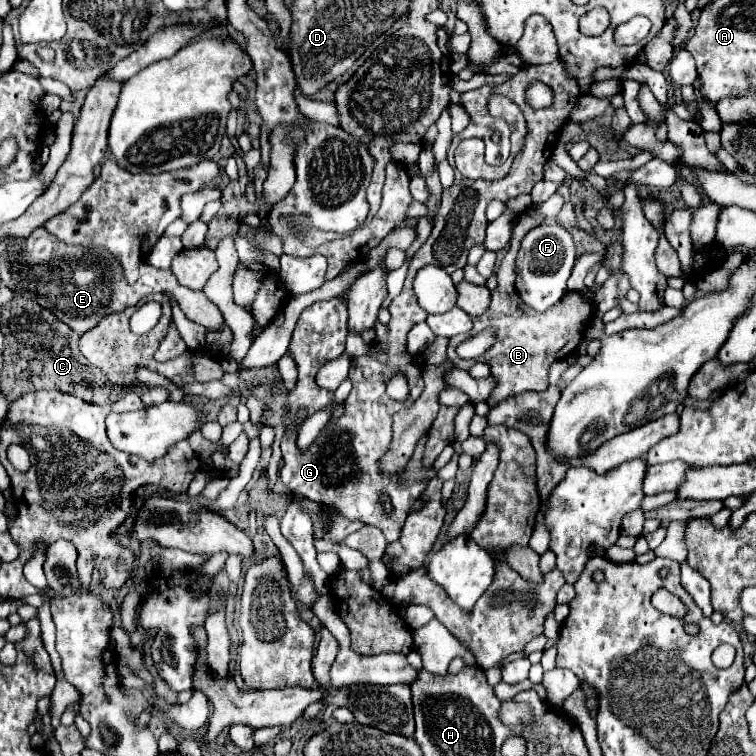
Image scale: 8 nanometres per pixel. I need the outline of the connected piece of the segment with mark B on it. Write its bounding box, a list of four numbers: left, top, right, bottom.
[472,212,594,406]

